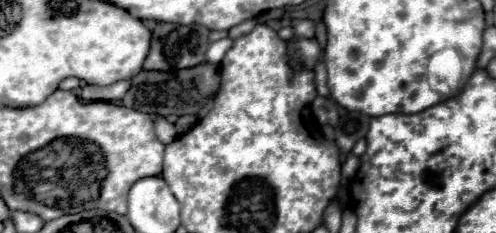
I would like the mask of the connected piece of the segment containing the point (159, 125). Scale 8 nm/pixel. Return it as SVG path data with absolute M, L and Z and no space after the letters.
M156 117L154 125L156 125L156 135L158 135L158 139L160 139L164 145L166 145L166 143L172 143L172 141L176 139L176 129L174 129L174 125L168 123L166 119Z

